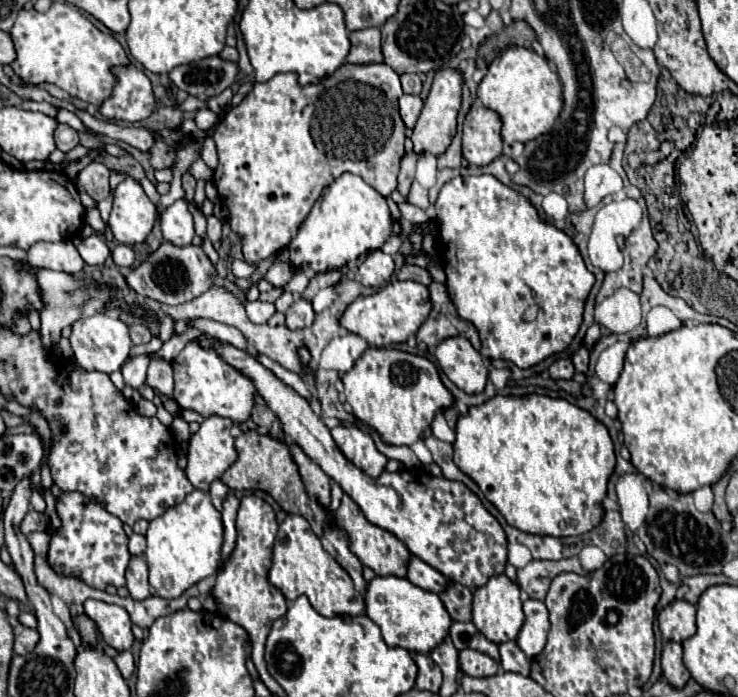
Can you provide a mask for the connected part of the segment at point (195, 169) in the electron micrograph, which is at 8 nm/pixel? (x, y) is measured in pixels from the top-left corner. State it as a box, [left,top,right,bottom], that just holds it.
[188,158,212,180]

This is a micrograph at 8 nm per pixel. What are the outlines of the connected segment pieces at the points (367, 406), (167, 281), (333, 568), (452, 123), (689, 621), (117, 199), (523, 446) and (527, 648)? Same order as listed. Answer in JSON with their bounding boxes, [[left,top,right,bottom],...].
[[342,348,452,446],[126,242,216,306],[270,514,364,616],[412,68,462,156],[658,600,696,642],[108,178,156,244],[452,394,614,536],[516,598,550,658]]

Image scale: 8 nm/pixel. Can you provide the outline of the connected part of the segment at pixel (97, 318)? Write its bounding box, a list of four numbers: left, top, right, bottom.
[70,312,132,374]

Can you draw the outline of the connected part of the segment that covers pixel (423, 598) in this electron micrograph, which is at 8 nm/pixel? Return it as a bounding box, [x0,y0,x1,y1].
[366,576,452,654]

